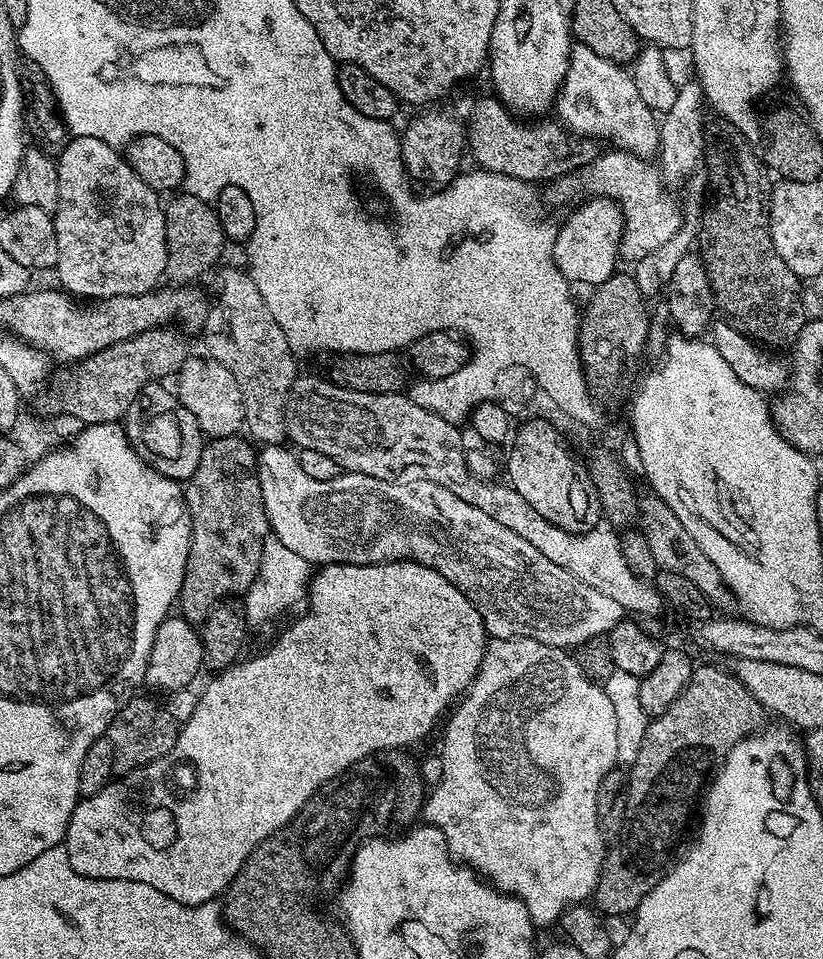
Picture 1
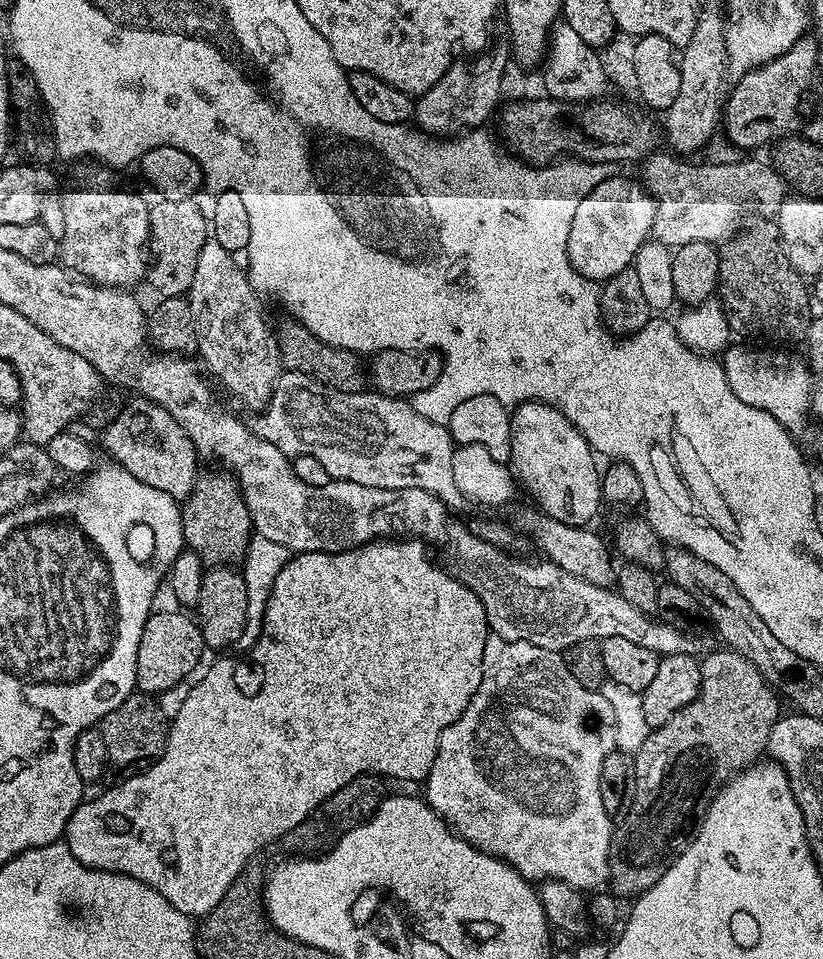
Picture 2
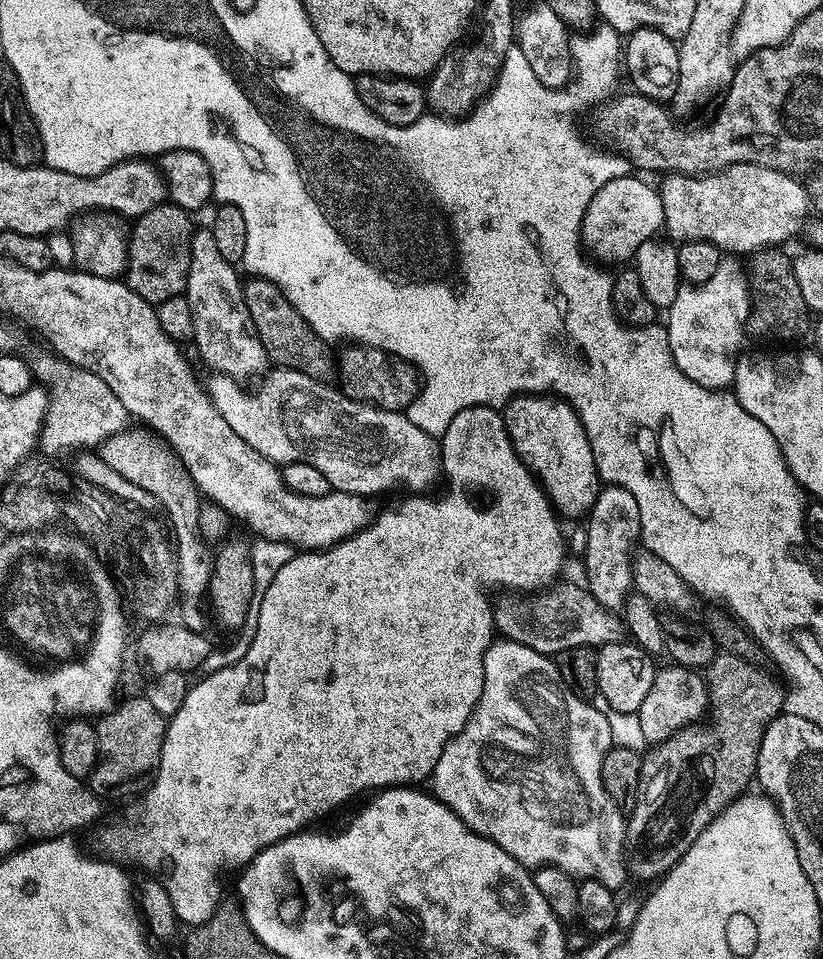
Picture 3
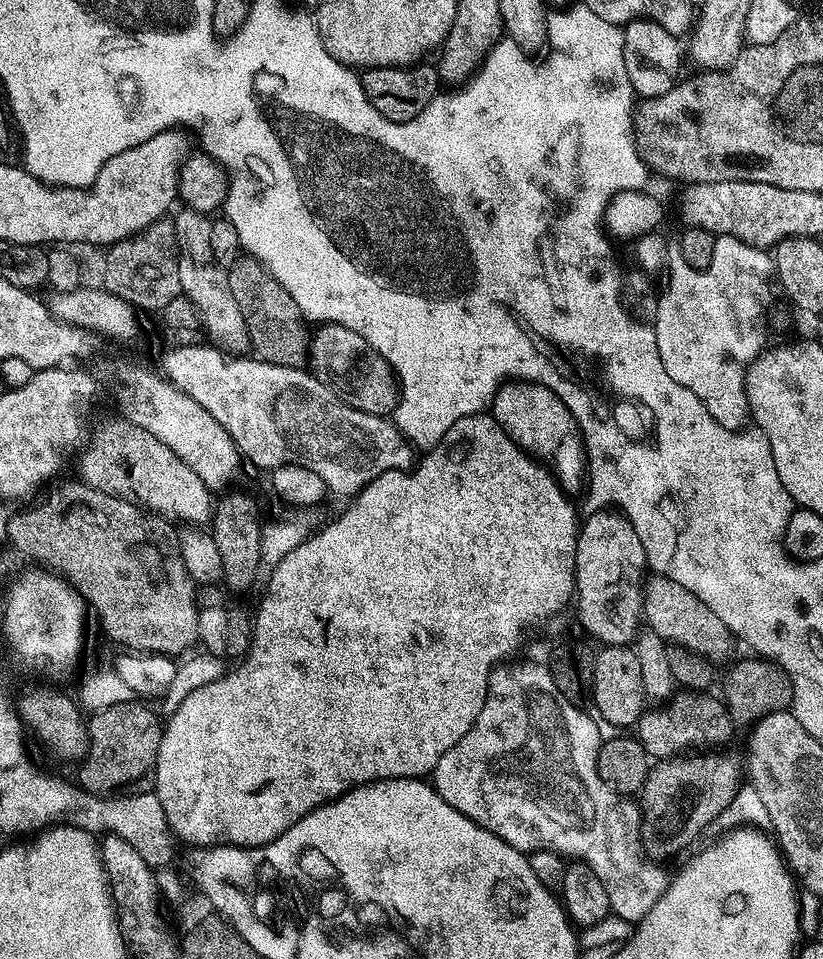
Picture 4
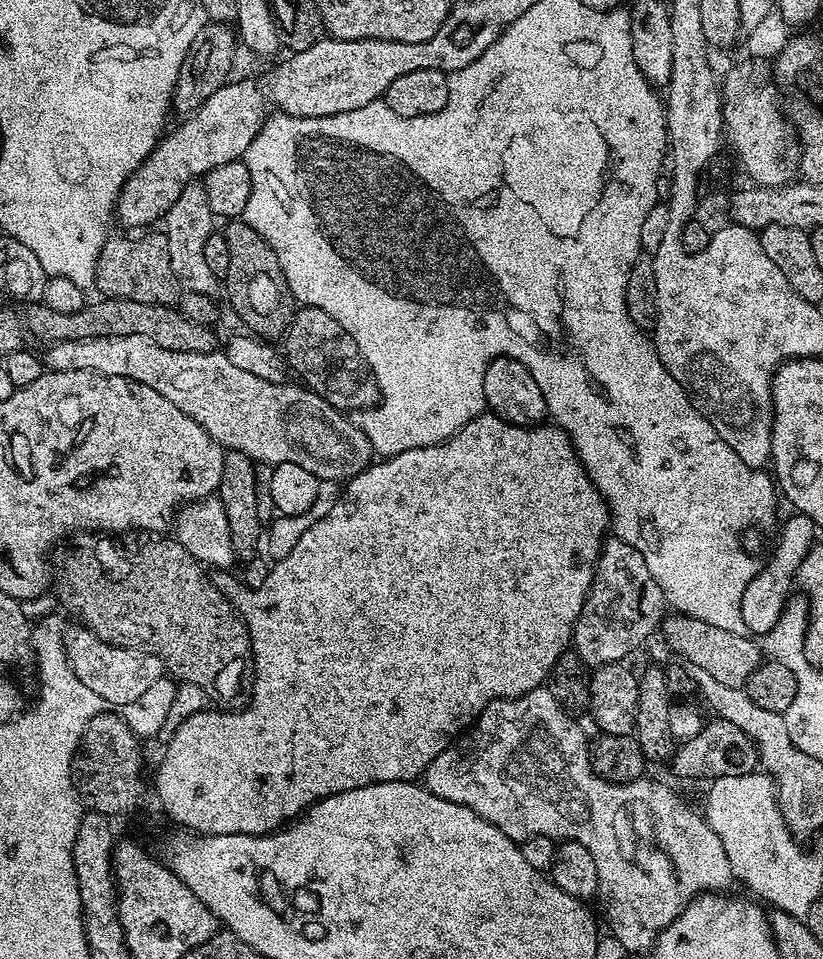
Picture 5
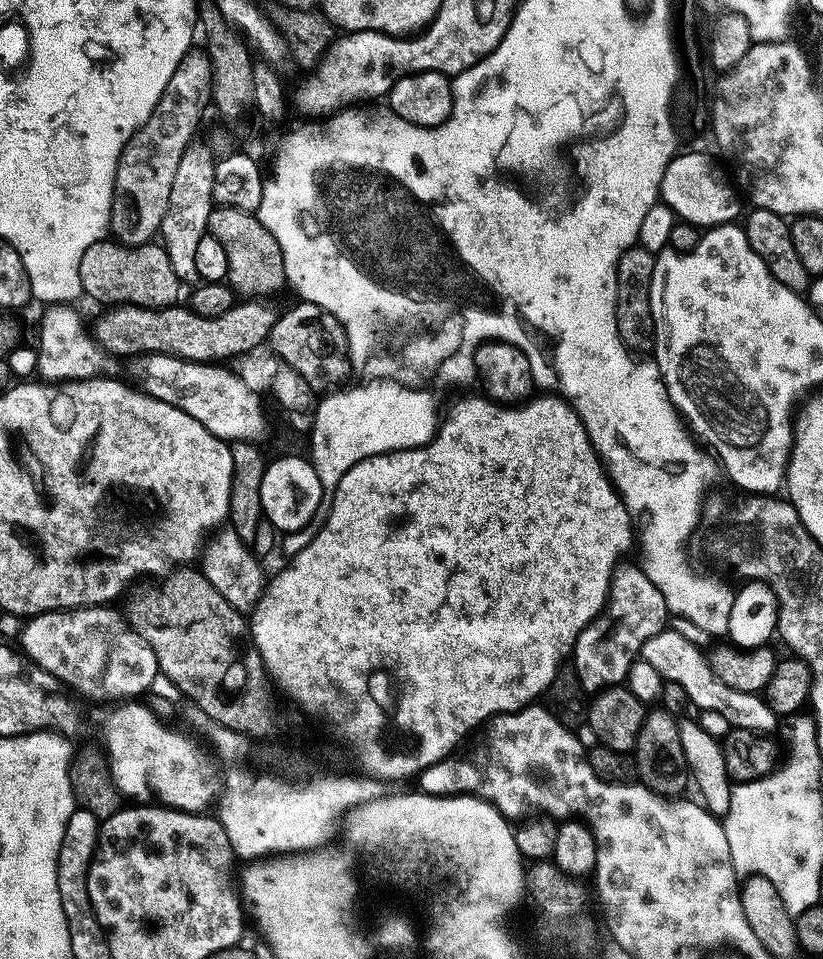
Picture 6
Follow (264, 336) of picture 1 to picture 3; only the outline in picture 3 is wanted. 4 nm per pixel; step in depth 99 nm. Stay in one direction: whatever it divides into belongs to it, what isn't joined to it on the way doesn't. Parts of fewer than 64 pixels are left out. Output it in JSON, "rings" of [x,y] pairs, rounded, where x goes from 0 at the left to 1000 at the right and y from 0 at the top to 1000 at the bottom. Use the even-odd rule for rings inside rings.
{"rings":[[[254,237],[237,239],[232,250],[232,273],[231,282],[227,286],[227,298],[224,308],[235,325],[235,351],[242,371],[258,384],[256,387],[290,396],[300,396],[309,392],[317,393],[327,383],[328,376],[322,367],[322,362],[311,350],[311,345],[306,342],[303,325],[299,323],[296,315],[295,295],[293,289],[289,290],[289,283],[282,275],[276,274],[270,265],[265,264],[260,246]]]}

